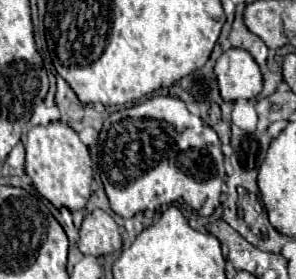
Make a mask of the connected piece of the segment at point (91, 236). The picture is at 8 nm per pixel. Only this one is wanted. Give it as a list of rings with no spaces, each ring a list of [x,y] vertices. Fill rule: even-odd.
[[[93,210],[79,228],[79,250],[91,256],[105,256],[121,250],[121,232],[117,222],[105,210]]]

